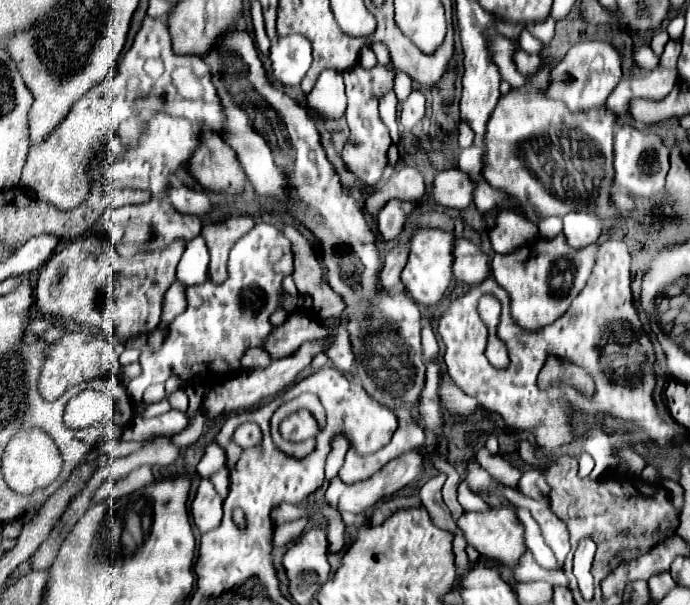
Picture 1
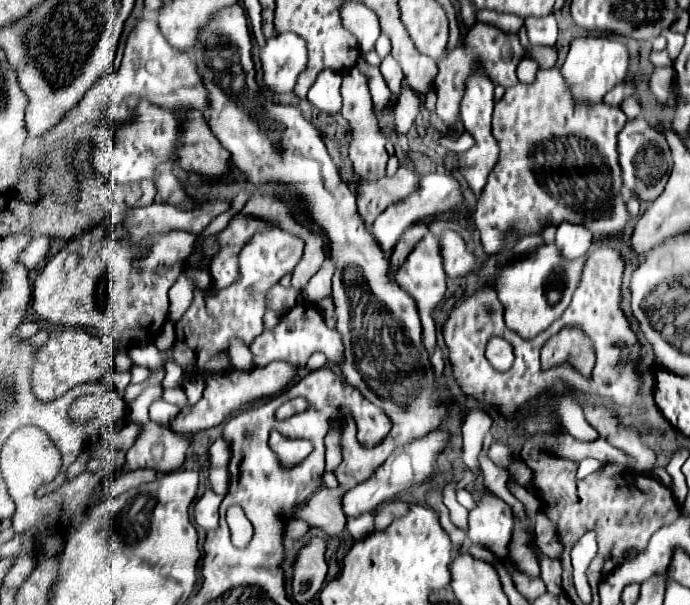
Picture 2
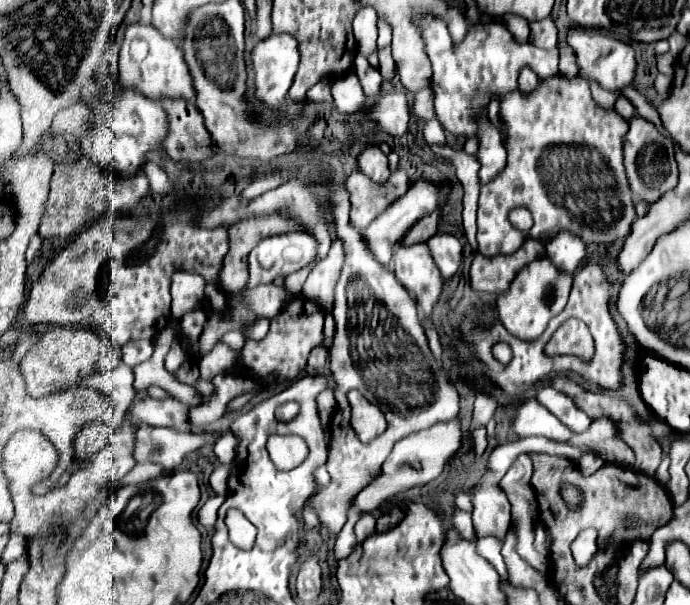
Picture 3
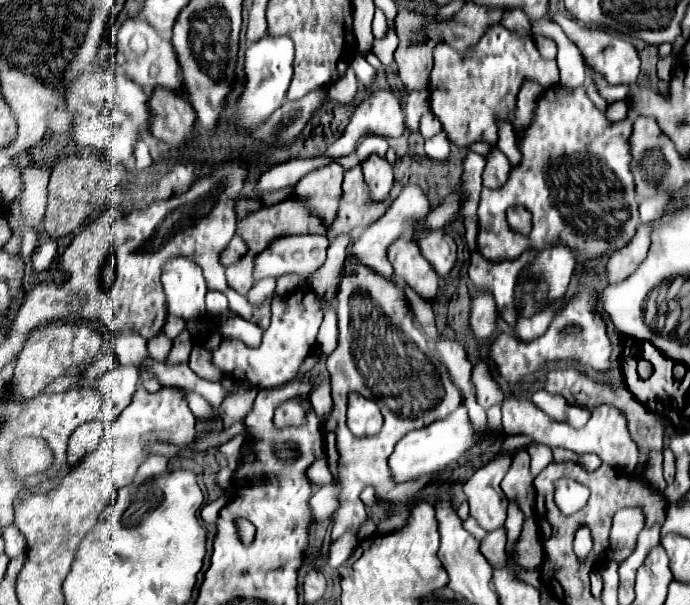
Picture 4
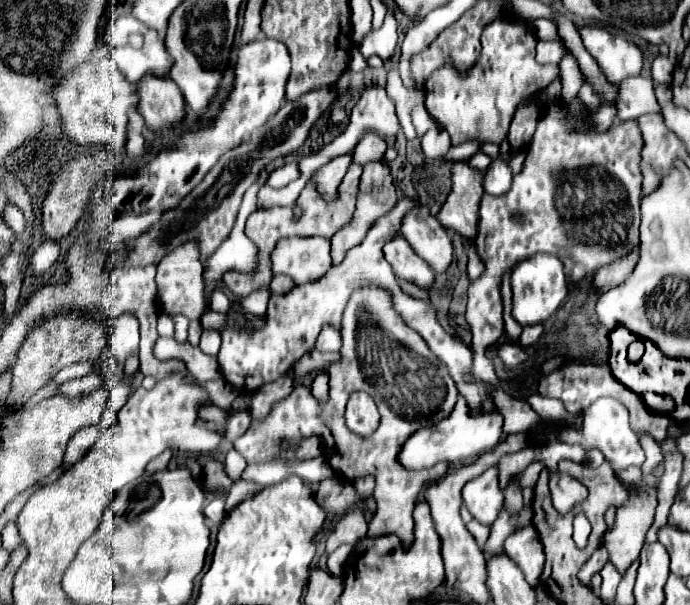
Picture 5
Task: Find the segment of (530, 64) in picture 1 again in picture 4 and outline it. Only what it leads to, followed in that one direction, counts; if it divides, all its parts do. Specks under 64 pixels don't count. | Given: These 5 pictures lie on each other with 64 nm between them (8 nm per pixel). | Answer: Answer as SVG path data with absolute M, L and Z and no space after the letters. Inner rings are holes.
M526 80L518 92L518 102L516 102L516 112L514 112L514 130L520 132L524 130L530 120L532 120L532 114L534 114L534 108L536 108L536 100L538 100L538 94L542 94L542 86L540 84L534 84L532 80Z

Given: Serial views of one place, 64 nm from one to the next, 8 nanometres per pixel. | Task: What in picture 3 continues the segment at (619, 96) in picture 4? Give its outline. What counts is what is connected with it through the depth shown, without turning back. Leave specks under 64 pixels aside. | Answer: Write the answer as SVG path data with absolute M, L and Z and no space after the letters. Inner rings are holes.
M627 86L622 89L622 96L628 98L632 102L637 115L652 121L656 126L658 126L658 130L660 130L666 138L670 138L670 134L662 128L662 122L659 114L648 104L646 98L642 94L634 90L632 87Z

